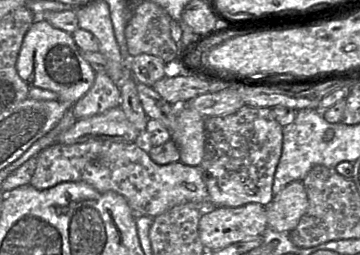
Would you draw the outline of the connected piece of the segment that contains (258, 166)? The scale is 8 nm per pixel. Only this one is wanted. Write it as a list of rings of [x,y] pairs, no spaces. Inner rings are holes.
[[[244,105],[236,112],[228,115],[207,117],[205,118],[204,125],[205,125],[204,155],[199,167],[201,168],[203,179],[204,179],[212,206],[213,207],[239,207],[250,203],[261,204],[263,206],[268,205],[274,197],[274,194],[272,191],[274,174],[281,157],[282,145],[283,145],[283,128],[274,118],[272,109],[268,107],[252,107],[249,105]]]

